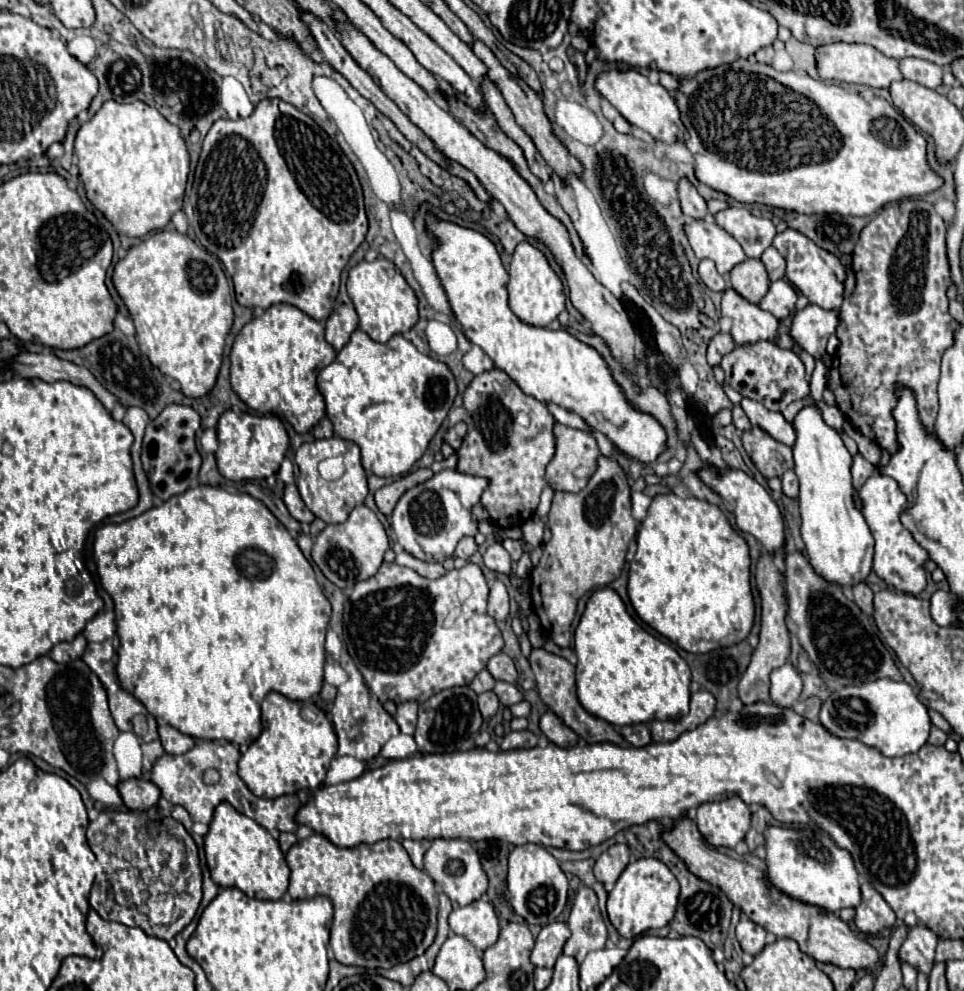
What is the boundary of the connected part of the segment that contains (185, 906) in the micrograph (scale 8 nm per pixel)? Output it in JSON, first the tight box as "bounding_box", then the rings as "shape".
{"bounding_box":[87,809,201,941],"shape":[[[105,809],[89,823],[87,841],[105,873],[95,881],[89,905],[105,921],[137,925],[163,941],[171,941],[191,923],[201,903],[201,869],[197,845],[179,821],[159,815],[157,809]]]}

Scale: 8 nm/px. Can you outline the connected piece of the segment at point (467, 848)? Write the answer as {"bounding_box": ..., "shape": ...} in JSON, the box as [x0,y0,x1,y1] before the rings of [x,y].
{"bounding_box":[423,839,487,905],"shape":[[[435,839],[423,857],[425,871],[439,883],[445,895],[455,905],[469,905],[487,891],[487,875],[479,863],[479,855],[473,849],[471,841],[465,839]]]}

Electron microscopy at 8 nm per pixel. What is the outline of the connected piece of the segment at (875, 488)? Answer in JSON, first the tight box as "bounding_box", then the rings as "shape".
{"bounding_box":[859,473,929,595],"shape":[[[875,473],[859,489],[859,499],[861,499],[861,505],[863,505],[861,511],[865,515],[867,525],[871,527],[873,539],[875,539],[873,571],[877,573],[879,579],[883,579],[887,585],[895,587],[897,591],[919,595],[927,585],[927,573],[923,565],[929,561],[929,553],[901,525],[899,515],[907,507],[905,493],[899,489],[897,481],[893,481],[891,477],[883,477],[883,473]]]}

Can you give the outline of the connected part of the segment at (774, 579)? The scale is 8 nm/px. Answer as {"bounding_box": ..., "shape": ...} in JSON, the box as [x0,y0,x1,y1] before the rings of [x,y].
{"bounding_box":[739,553,789,705],"shape":[[[763,553],[757,561],[757,571],[755,571],[757,587],[761,593],[761,633],[759,633],[759,645],[753,651],[751,663],[747,671],[743,673],[739,681],[739,699],[749,705],[757,701],[769,701],[769,673],[781,665],[787,663],[789,659],[789,631],[785,625],[785,615],[787,615],[787,599],[785,599],[785,589],[783,589],[783,575],[773,563],[771,553]]]}

